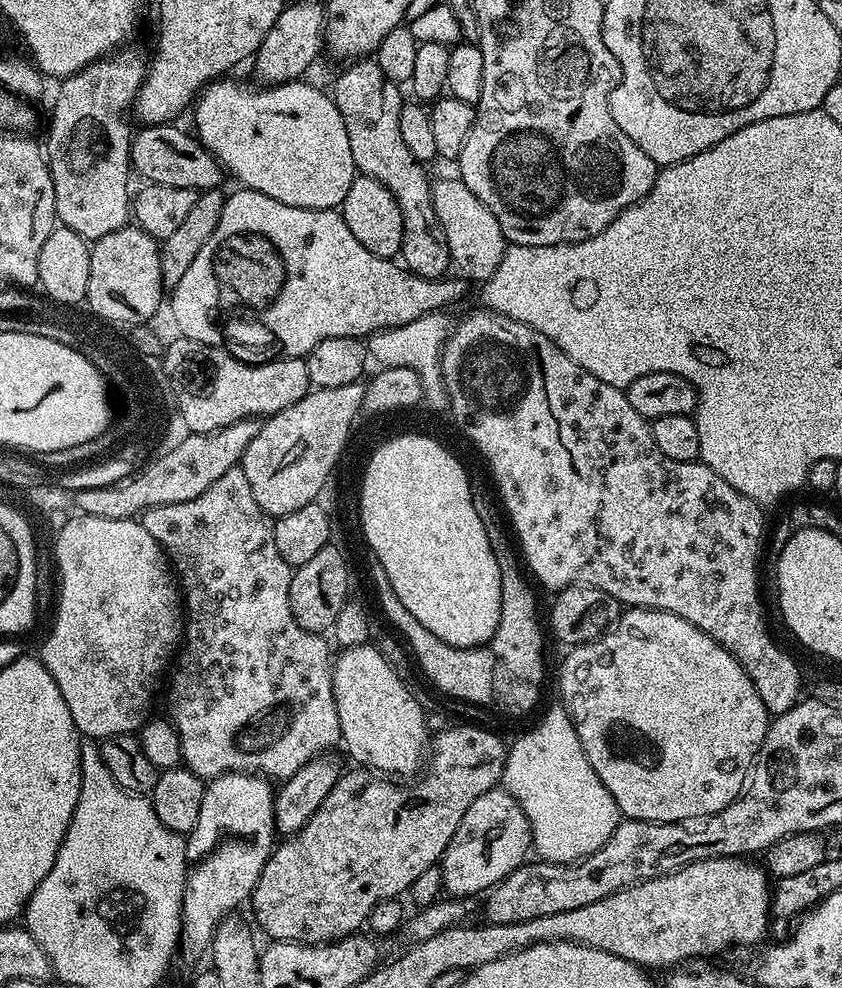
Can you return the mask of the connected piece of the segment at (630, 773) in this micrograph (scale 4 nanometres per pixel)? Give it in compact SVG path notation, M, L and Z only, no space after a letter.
M628 608L621 611L616 623L601 636L569 647L565 652L568 653L560 664L560 696L565 700L561 701L568 709L568 717L572 719L578 742L582 742L582 750L590 766L598 774L602 786L610 790L614 802L620 808L621 817L659 824L679 824L686 820L713 816L739 798L746 787L760 744L768 733L770 713L758 690L754 690L754 682L750 682L746 670L742 670L739 662L721 644L714 642L714 638L698 630L698 626L686 618L678 618L678 614L661 612L659 608Z

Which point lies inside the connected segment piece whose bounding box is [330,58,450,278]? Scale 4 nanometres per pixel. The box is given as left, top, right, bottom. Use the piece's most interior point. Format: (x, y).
(369, 102)

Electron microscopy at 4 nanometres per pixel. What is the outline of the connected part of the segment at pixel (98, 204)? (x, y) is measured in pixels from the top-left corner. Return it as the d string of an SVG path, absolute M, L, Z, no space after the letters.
M127 48L102 56L72 76L63 77L59 81L60 93L56 96L56 105L52 108L52 125L48 128L46 159L54 182L57 221L89 242L125 227L130 220L128 172L130 176L134 128L128 125L124 115L135 105L136 96L144 81L146 60L134 49Z

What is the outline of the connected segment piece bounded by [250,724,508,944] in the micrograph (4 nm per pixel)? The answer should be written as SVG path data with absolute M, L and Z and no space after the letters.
M464 724L461 728L451 726L444 731L437 731L430 740L430 760L432 756L432 768L436 772L429 774L425 780L417 779L413 788L399 788L399 783L388 778L381 778L368 770L355 770L356 772L345 771L340 777L340 781L326 794L322 806L318 806L316 813L302 826L300 832L296 832L290 837L281 839L272 849L271 856L264 864L262 874L258 878L256 888L250 897L252 912L256 915L255 923L264 927L264 932L272 940L290 940L294 944L328 944L331 940L340 940L344 936L359 933L365 927L370 910L378 906L378 902L383 900L394 900L404 895L411 889L414 878L419 878L421 874L426 874L441 859L447 844L450 842L454 832L458 830L459 823L462 822L463 814L469 809L479 795L501 783L504 774L504 763L508 757L508 748L492 732L487 732L484 728L475 728L472 724Z

